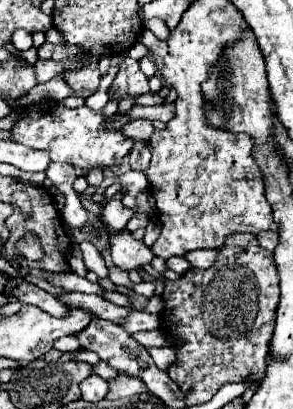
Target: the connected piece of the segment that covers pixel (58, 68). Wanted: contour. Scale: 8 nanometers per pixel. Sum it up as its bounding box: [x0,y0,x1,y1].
[35,60,65,82]

